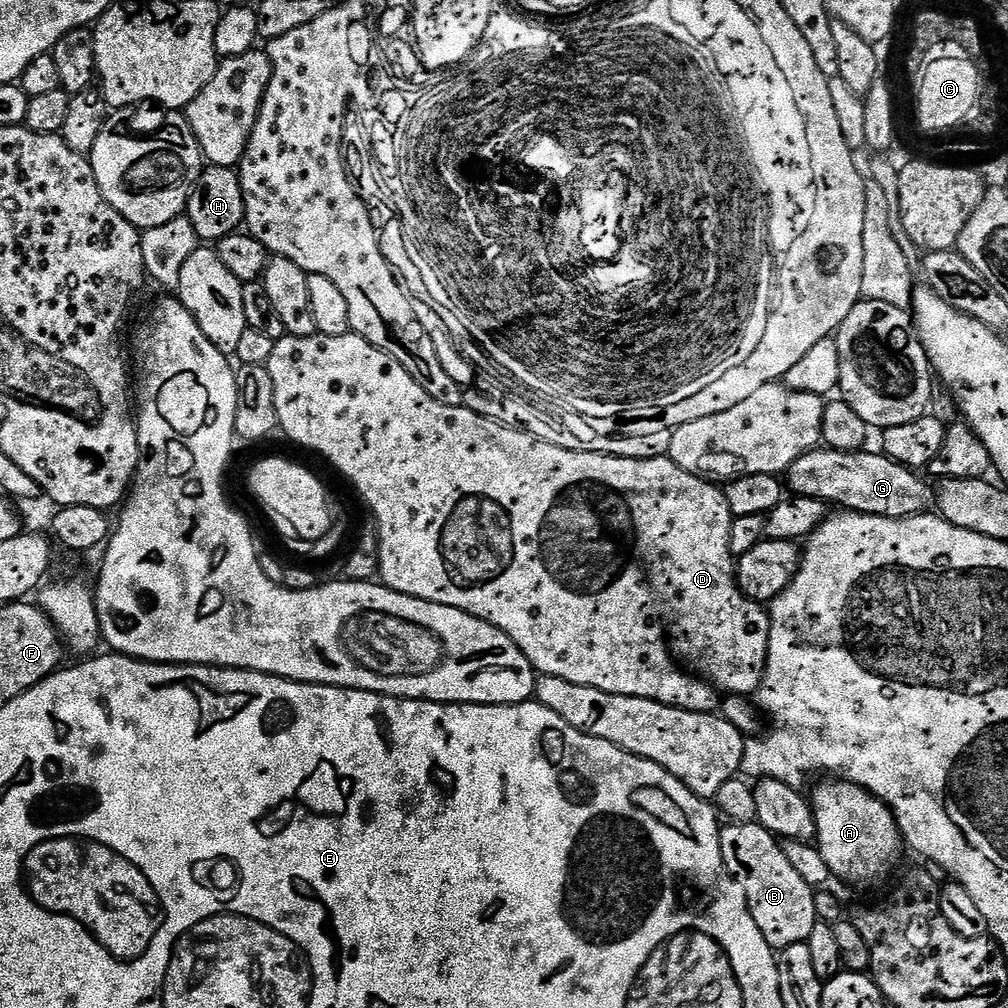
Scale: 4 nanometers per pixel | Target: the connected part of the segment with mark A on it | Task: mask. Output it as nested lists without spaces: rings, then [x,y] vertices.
[[[828,778],[825,784],[817,786],[810,792],[812,813],[816,819],[816,839],[822,858],[826,858],[826,866],[830,866],[833,877],[848,884],[872,884],[880,880],[896,864],[902,849],[900,827],[894,818],[892,809],[887,808],[876,796],[872,796],[862,786],[851,784],[849,780]]]

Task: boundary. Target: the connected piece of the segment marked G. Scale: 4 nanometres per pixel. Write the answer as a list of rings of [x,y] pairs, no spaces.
[[[817,446],[802,454],[802,458],[788,468],[787,487],[797,496],[818,498],[832,506],[840,504],[836,506],[850,512],[895,520],[927,513],[933,507],[933,485],[928,485],[929,481],[919,471],[902,466],[879,451],[868,451],[839,452],[827,446]]]

